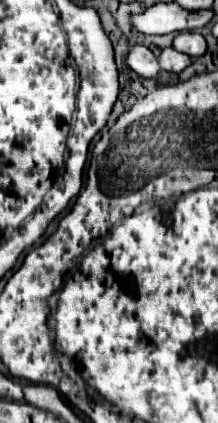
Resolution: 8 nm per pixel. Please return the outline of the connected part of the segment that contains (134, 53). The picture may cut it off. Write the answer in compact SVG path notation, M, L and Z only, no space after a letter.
M140 44L130 46L128 56L126 56L126 64L130 66L130 70L134 70L138 76L144 76L144 78L156 76L160 72L154 52L146 46L140 46Z

